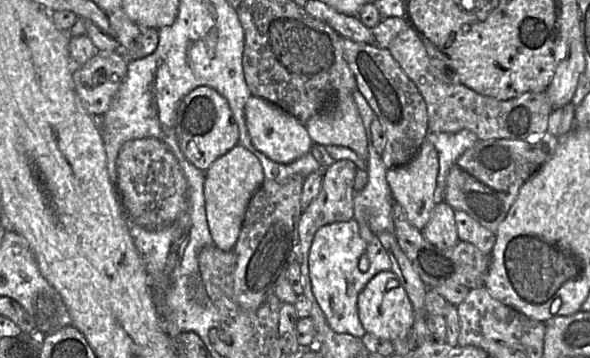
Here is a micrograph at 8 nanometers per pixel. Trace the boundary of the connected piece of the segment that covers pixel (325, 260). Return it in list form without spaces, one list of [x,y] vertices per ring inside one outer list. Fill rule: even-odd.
[[[354,218],[325,225],[315,233],[308,264],[312,295],[330,328],[338,333],[351,334],[361,339],[366,331],[359,319],[358,295],[376,274],[391,271],[392,267],[390,257],[378,237],[369,226],[359,231]],[[363,254],[369,260],[369,268],[366,271],[359,268]]]

